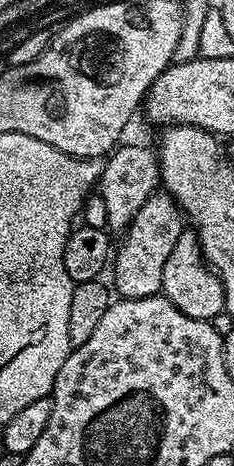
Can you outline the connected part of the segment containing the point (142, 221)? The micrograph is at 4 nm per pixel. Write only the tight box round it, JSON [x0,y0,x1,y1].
[115,191,186,299]

